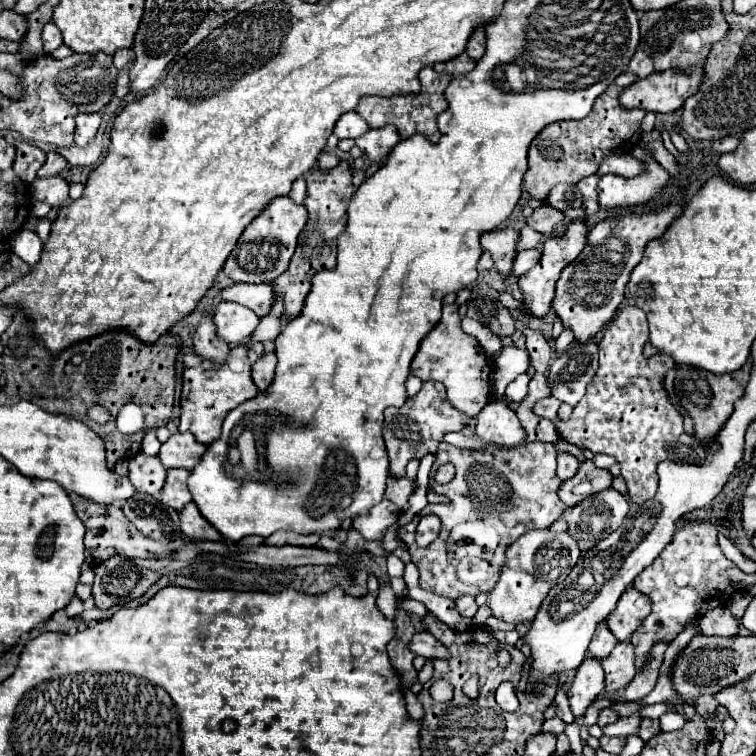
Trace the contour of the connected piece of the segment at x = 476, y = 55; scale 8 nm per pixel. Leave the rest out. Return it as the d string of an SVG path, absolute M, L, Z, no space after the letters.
M476 28L476 32L466 44L466 54L470 54L470 58L474 60L480 60L484 56L484 48L486 48L486 32L484 28Z

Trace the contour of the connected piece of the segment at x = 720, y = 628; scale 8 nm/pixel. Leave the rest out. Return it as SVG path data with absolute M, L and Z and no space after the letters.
M718 606L714 610L708 610L700 618L698 630L704 636L736 636L738 620L732 616L732 612L726 606Z

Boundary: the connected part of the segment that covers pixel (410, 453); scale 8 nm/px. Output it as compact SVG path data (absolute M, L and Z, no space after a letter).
M424 382L420 392L404 402L404 406L390 406L384 410L384 442L390 458L390 472L394 478L406 476L406 462L410 458L422 458L428 452L436 452L442 436L450 430L462 430L470 418L454 410L444 396L444 386L440 382Z

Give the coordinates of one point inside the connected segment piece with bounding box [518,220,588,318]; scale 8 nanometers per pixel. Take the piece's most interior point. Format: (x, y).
(537, 286)

